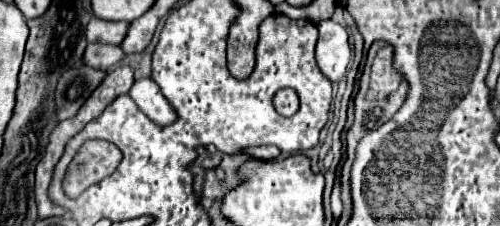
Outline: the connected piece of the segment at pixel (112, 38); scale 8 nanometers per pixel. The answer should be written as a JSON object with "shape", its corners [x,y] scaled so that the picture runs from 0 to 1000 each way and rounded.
{"shape":[[[186,75],[174,111],[174,181],[238,199],[254,146],[254,119],[258,102],[246,102],[246,93],[202,93]]]}

